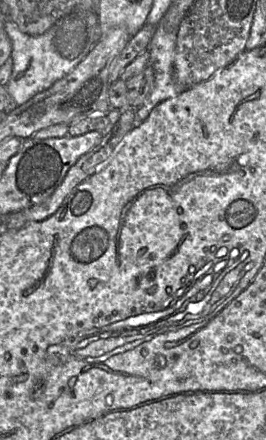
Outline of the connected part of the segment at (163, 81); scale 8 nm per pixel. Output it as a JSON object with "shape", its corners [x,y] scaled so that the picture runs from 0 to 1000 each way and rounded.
{"shape":[[[590,55],[586,73],[556,105],[560,145],[579,159],[575,205],[541,234],[515,245],[515,282],[526,284],[598,234],[669,218],[707,200],[677,195],[654,175],[662,89],[673,61]]]}

